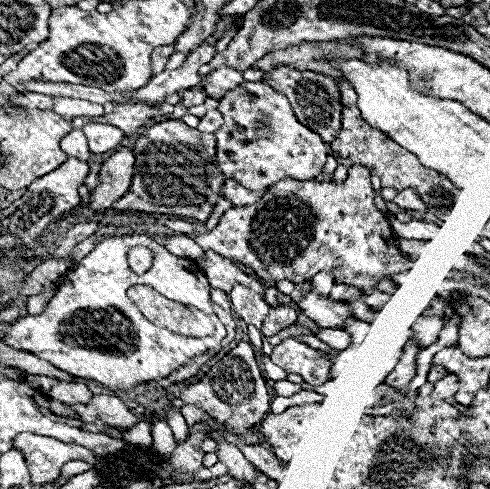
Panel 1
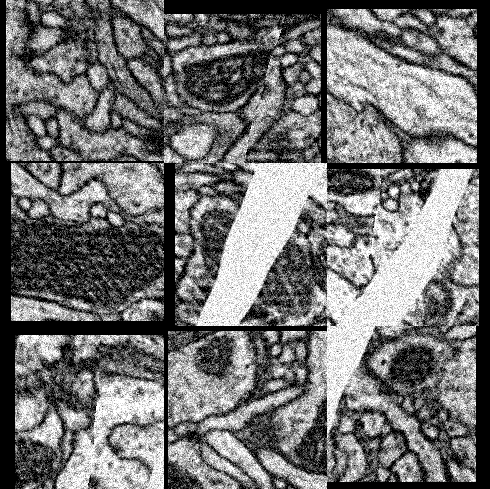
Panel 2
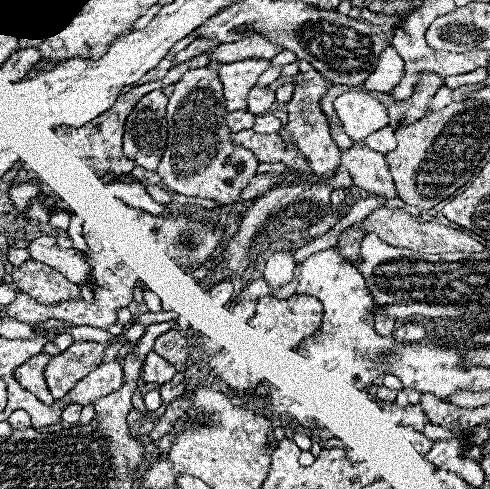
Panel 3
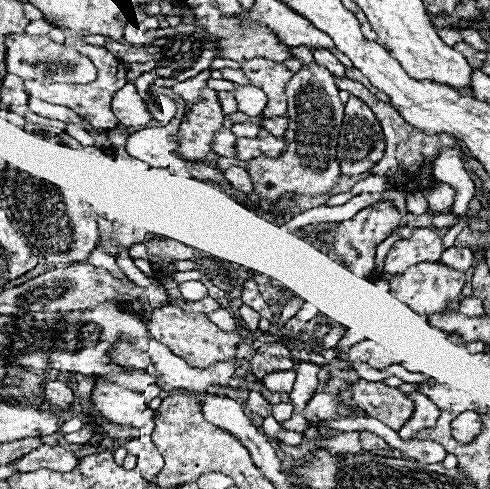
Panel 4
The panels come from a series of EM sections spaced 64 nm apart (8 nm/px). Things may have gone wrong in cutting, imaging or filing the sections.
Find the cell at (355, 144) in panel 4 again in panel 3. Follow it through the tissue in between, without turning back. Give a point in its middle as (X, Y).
(144, 140)

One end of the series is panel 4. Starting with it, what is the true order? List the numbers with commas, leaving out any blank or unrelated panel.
4, 3, 2, 1

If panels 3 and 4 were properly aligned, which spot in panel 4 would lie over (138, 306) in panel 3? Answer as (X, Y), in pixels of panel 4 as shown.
(312, 329)

